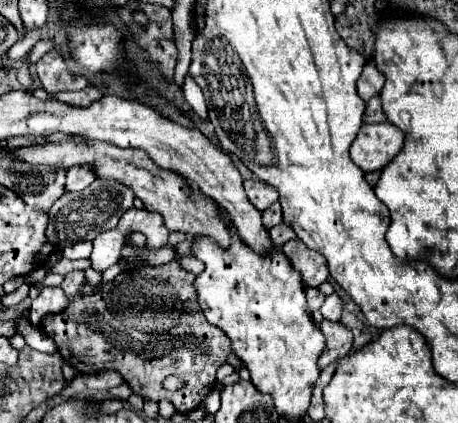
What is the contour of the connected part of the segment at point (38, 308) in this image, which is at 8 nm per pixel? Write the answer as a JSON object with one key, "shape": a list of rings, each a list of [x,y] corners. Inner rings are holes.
{"shape":[[[43,287],[41,293],[39,293],[39,297],[33,299],[33,303],[31,303],[29,321],[31,321],[33,325],[39,325],[41,319],[43,319],[47,313],[63,311],[67,305],[78,297],[79,295],[76,295],[73,299],[67,299],[61,287]]]}

